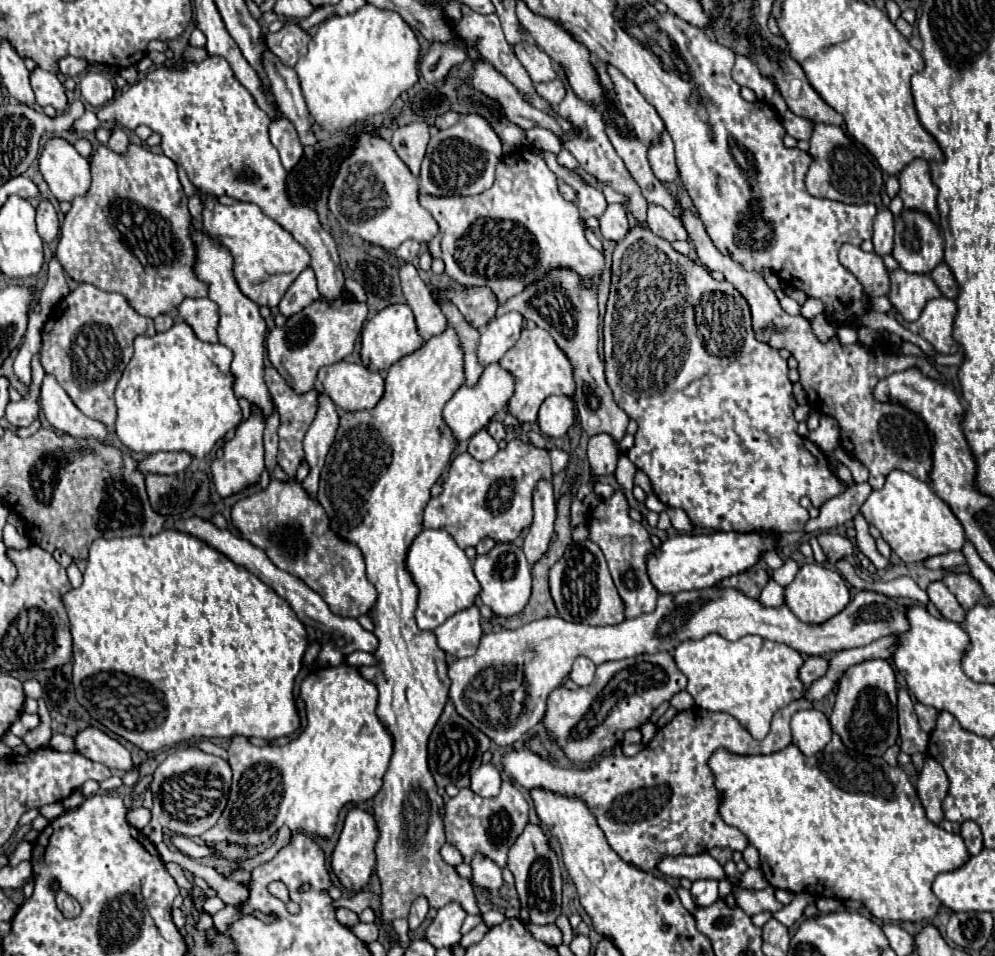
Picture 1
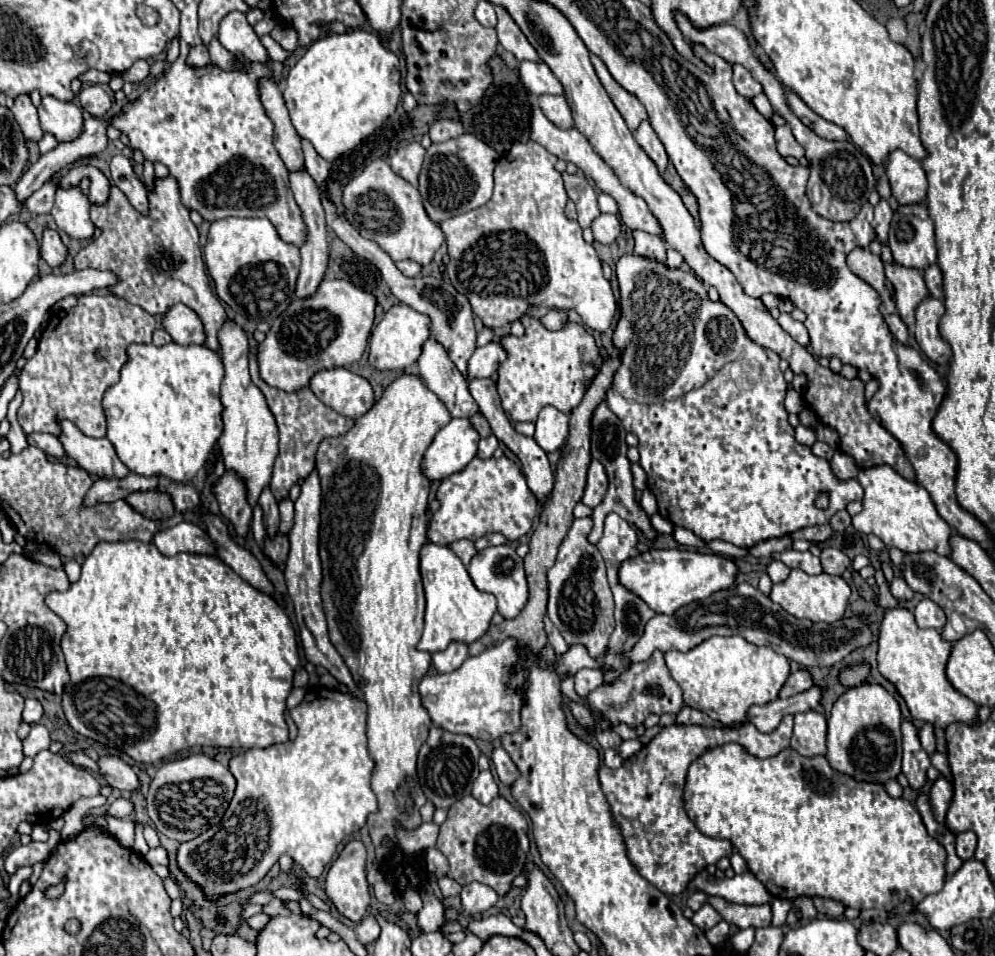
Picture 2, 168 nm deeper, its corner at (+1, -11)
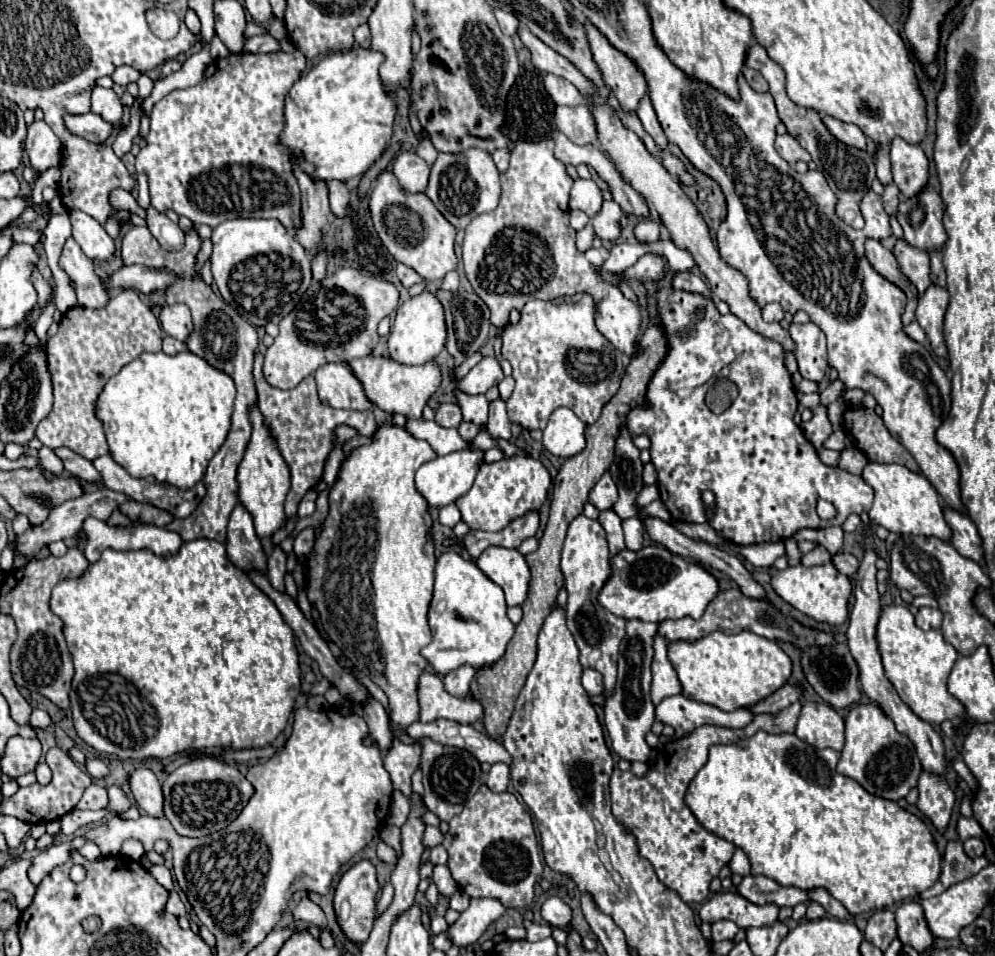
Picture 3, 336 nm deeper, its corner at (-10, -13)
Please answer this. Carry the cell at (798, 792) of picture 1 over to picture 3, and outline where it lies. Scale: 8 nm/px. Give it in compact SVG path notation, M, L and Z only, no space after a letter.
M758 731L756 735L740 739L740 741L730 743L730 745L712 745L710 747L710 757L708 757L706 765L696 773L692 783L688 785L684 801L692 809L696 819L710 833L734 843L736 847L740 847L748 855L750 865L752 865L752 875L770 877L782 887L800 887L800 889L824 887L826 891L832 893L834 899L838 899L846 907L846 911L850 915L858 915L858 913L864 913L864 911L886 909L886 907L890 907L890 905L894 905L894 903L898 903L906 897L916 897L918 893L922 893L922 889L928 889L940 877L940 853L934 845L930 829L916 815L912 815L912 813L904 811L902 807L898 807L898 803L882 801L882 797L874 797L874 795L866 793L866 789L862 789L862 785L858 785L854 779L850 779L846 775L840 775L836 771L838 759L840 759L838 751L834 751L834 749L820 749L818 751L816 747L800 741L794 733L772 735L772 733L766 733L766 731Z

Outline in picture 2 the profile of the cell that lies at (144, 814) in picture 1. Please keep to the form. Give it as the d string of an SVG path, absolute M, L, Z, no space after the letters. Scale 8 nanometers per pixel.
M103 813L105 821L107 821L107 829L109 833L113 833L125 847L133 847L133 839L135 839L135 823L131 819L117 819L109 813Z

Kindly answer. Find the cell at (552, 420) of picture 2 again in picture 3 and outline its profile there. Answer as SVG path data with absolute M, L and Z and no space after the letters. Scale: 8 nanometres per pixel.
M560 407L550 415L544 429L544 449L556 457L572 457L586 447L584 423L574 415L572 409Z

